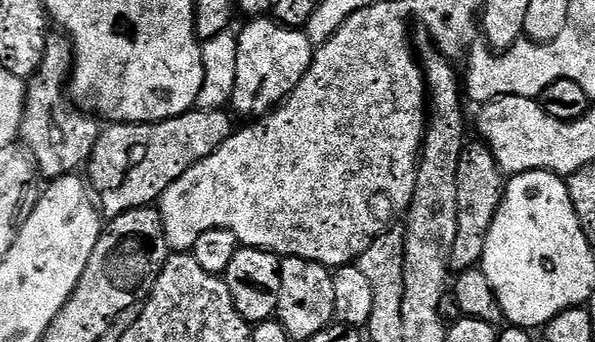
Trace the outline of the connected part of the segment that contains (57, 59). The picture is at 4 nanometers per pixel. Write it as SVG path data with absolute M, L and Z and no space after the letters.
M63 30L49 31L42 62L27 81L24 93L24 113L18 136L23 147L32 155L37 173L43 179L45 176L48 182L79 173L91 160L102 131L101 121L95 115L77 108L70 99L73 63L72 39L68 33Z

